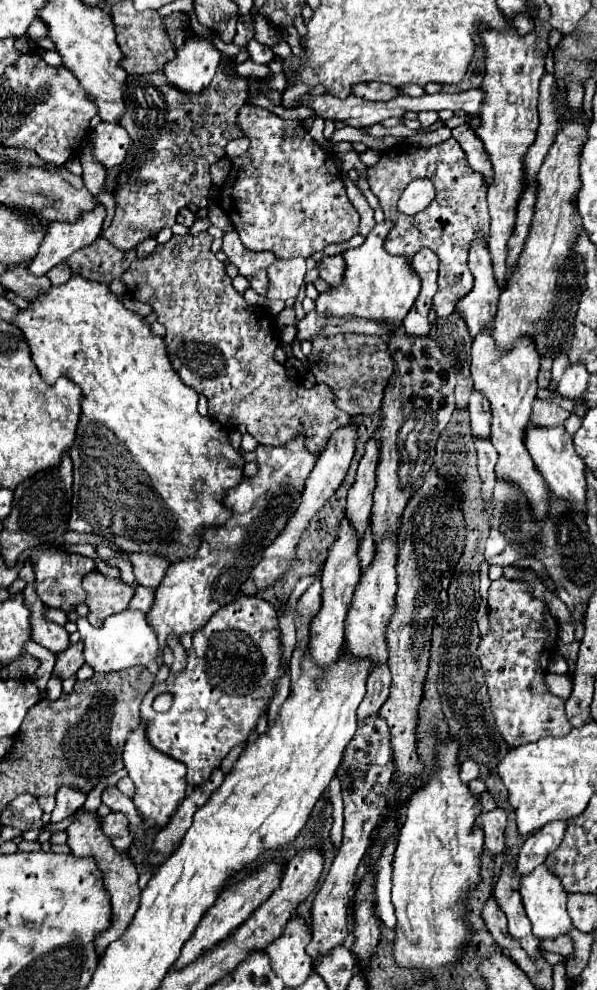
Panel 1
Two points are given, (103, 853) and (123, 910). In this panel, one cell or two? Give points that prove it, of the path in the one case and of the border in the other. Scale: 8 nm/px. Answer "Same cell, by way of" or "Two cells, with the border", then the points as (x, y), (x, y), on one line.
Same cell, by way of (115, 880)

